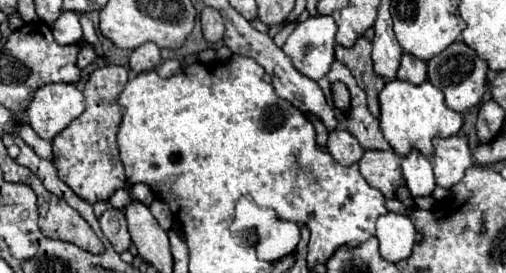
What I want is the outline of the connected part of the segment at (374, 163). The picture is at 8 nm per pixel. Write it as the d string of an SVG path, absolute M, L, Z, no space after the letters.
M366 149L362 159L358 161L362 177L368 185L380 189L386 197L394 197L394 189L402 183L400 157L392 151Z

